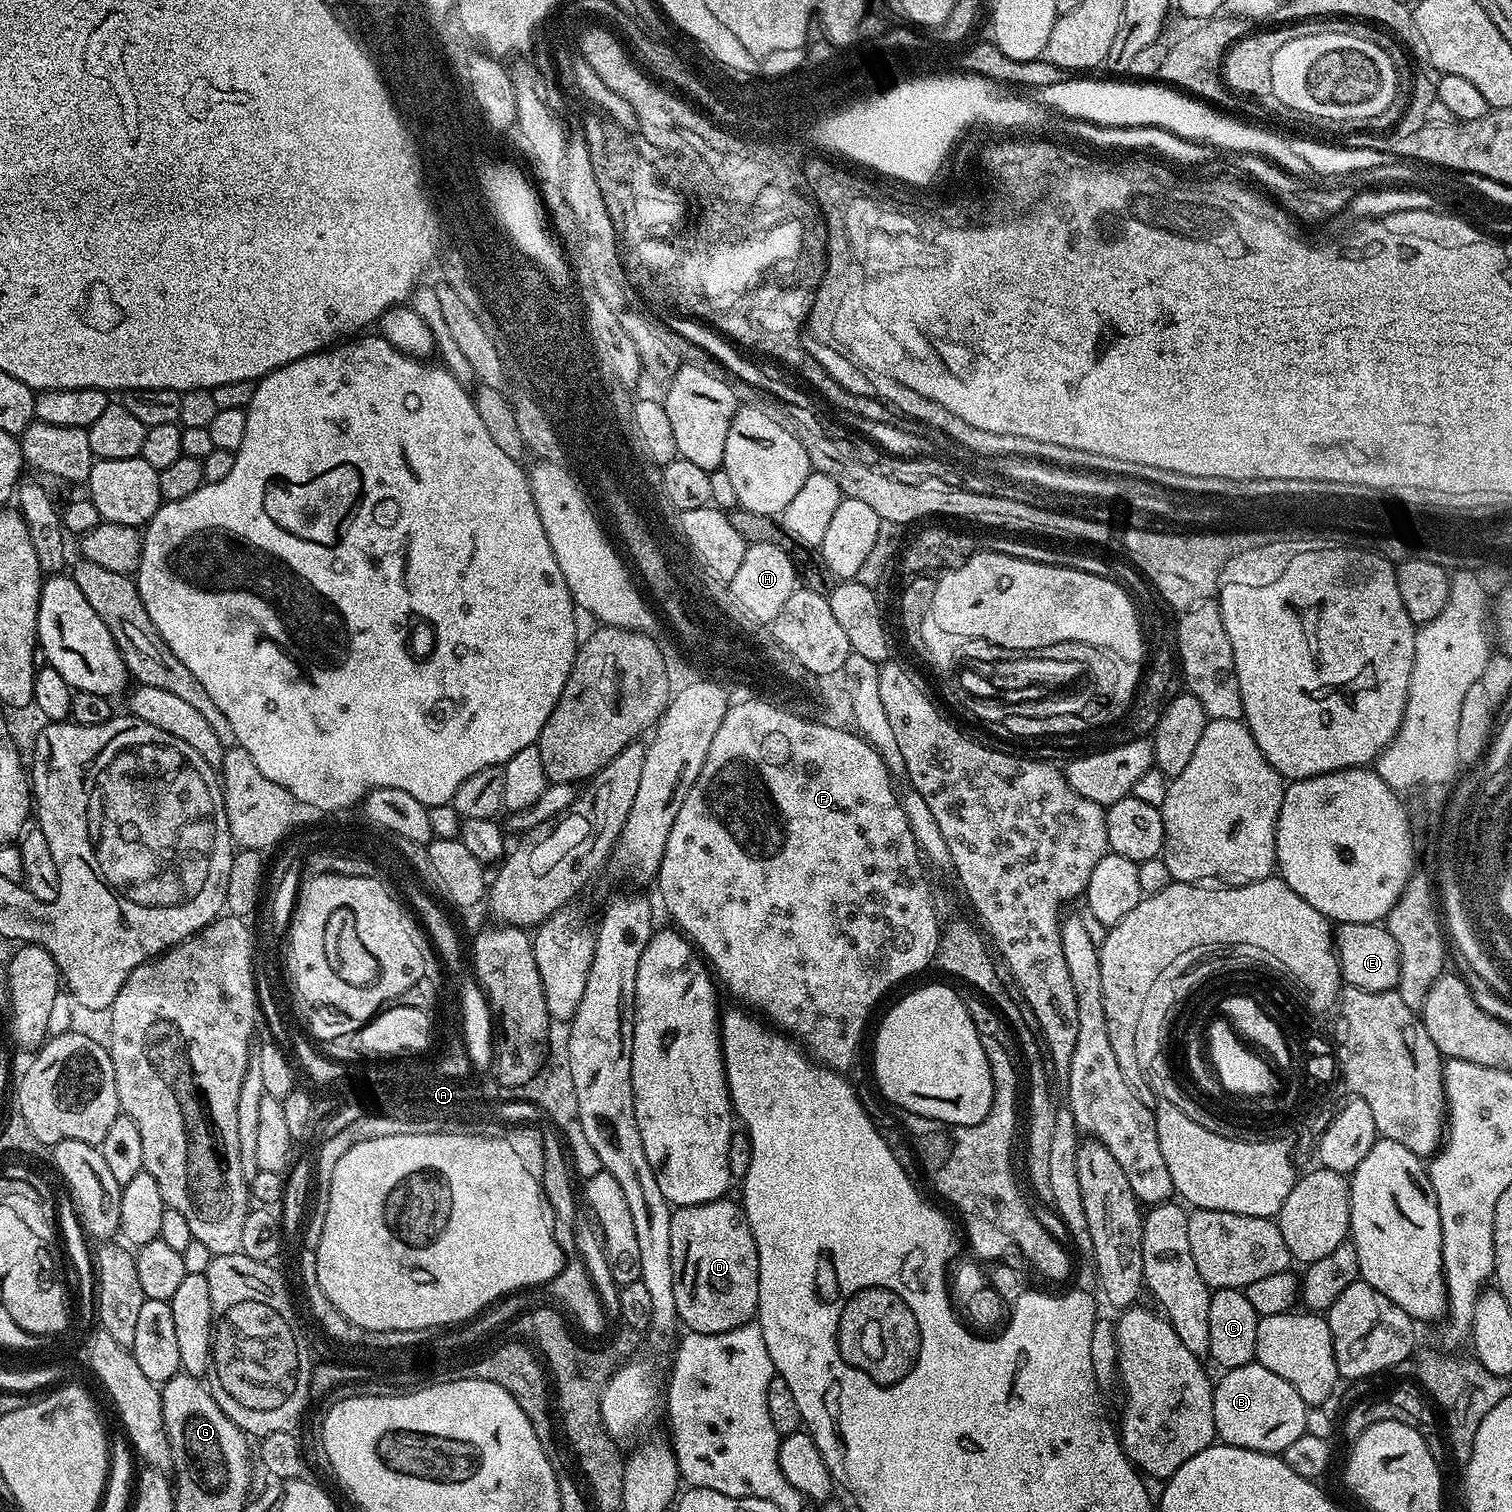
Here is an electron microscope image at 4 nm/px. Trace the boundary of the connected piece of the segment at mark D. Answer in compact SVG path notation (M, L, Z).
M729 1198L676 1208L670 1218L670 1258L674 1266L674 1306L679 1323L689 1332L722 1334L753 1323L758 1306L758 1250L744 1209Z

